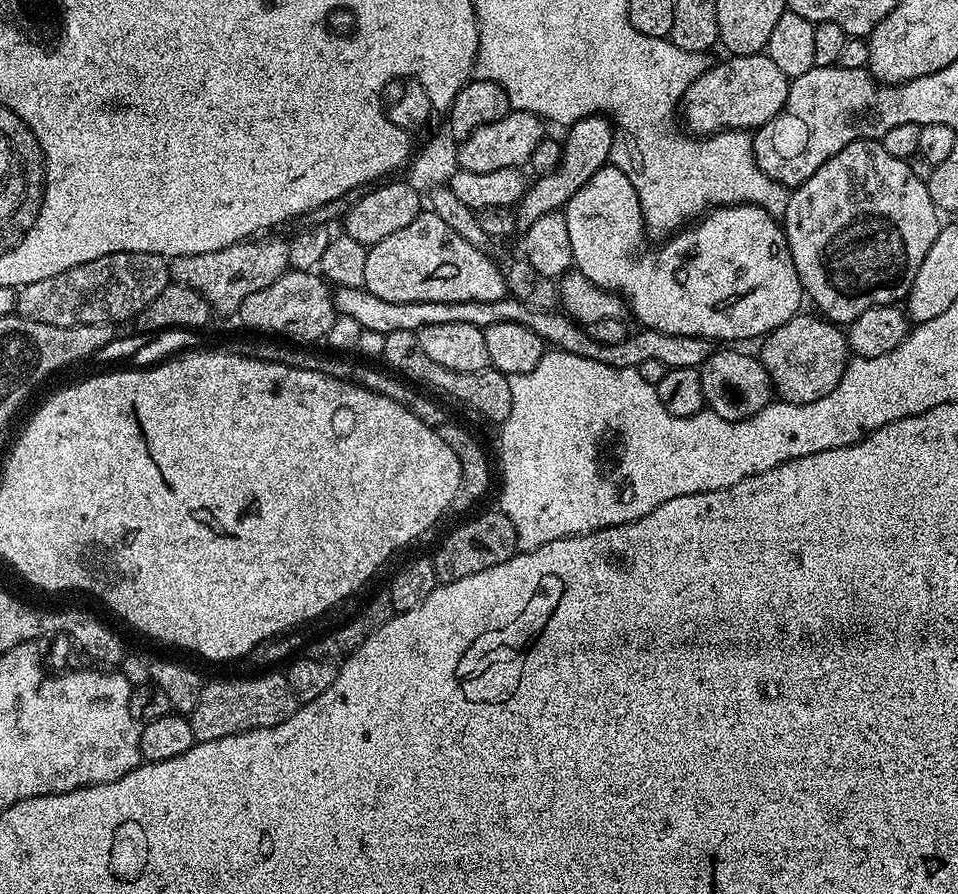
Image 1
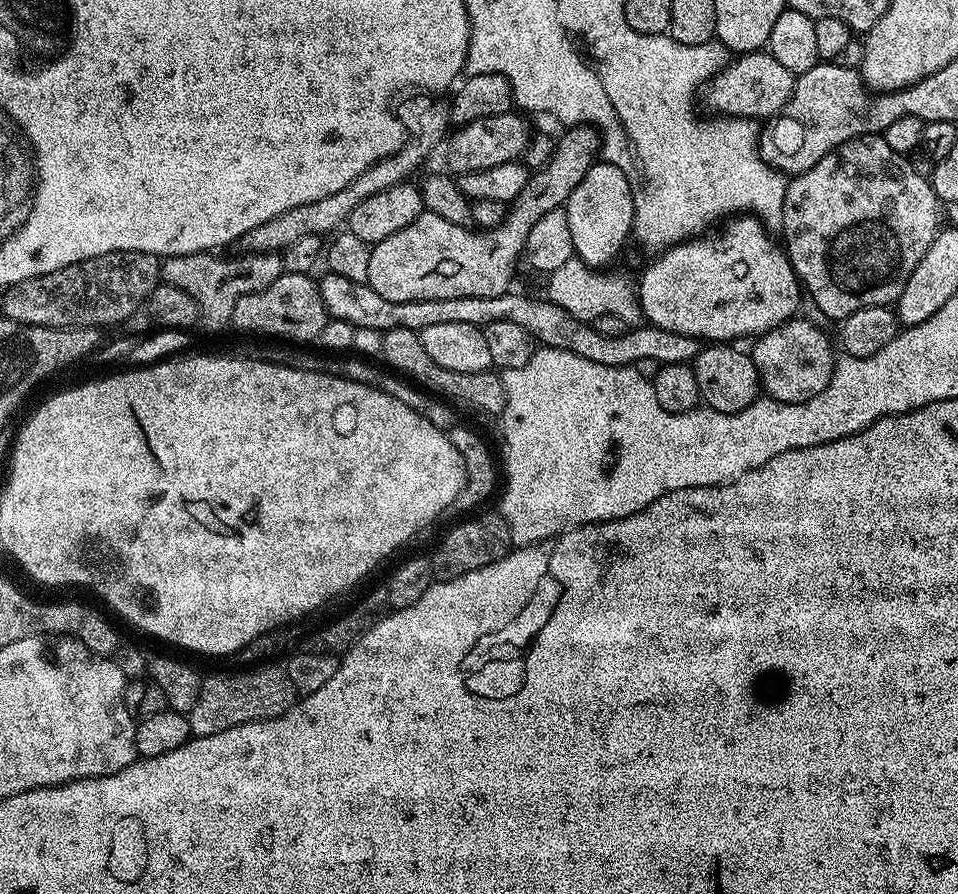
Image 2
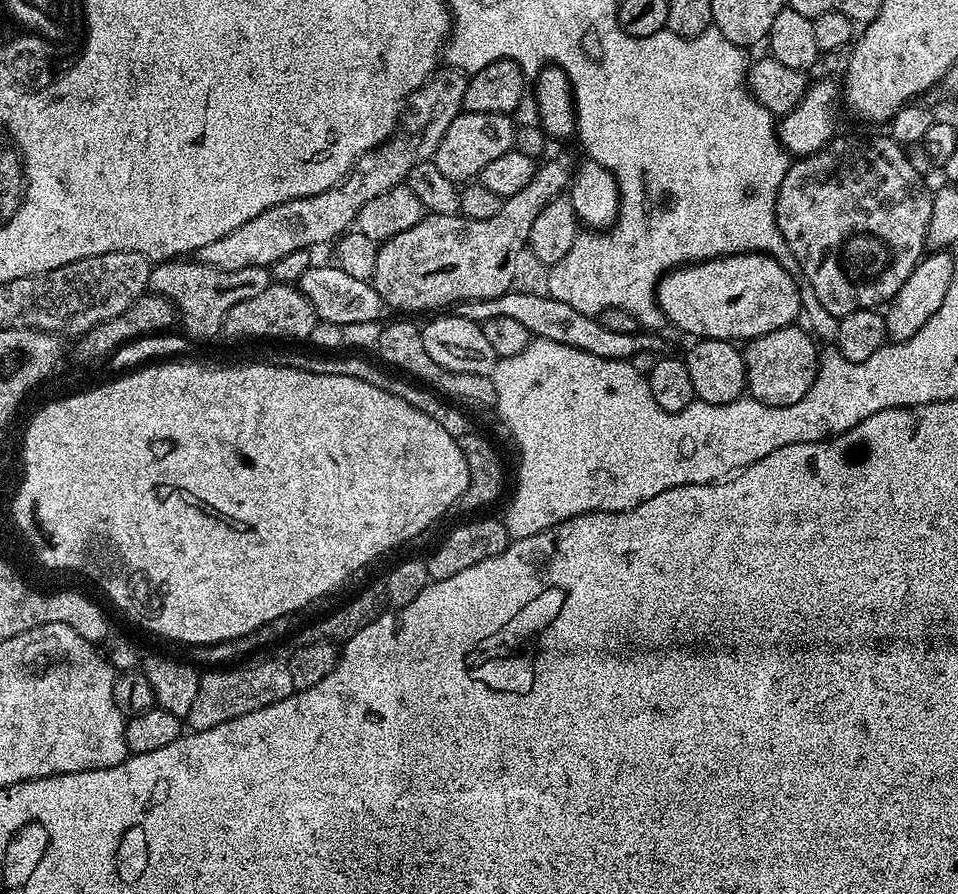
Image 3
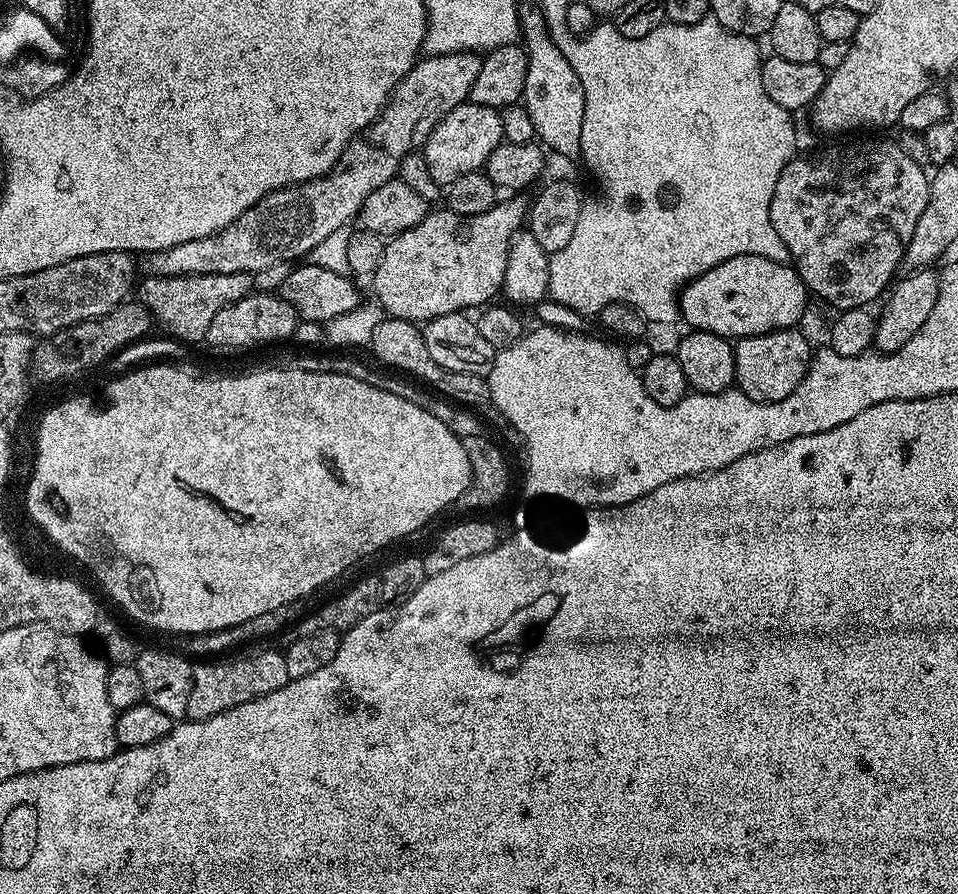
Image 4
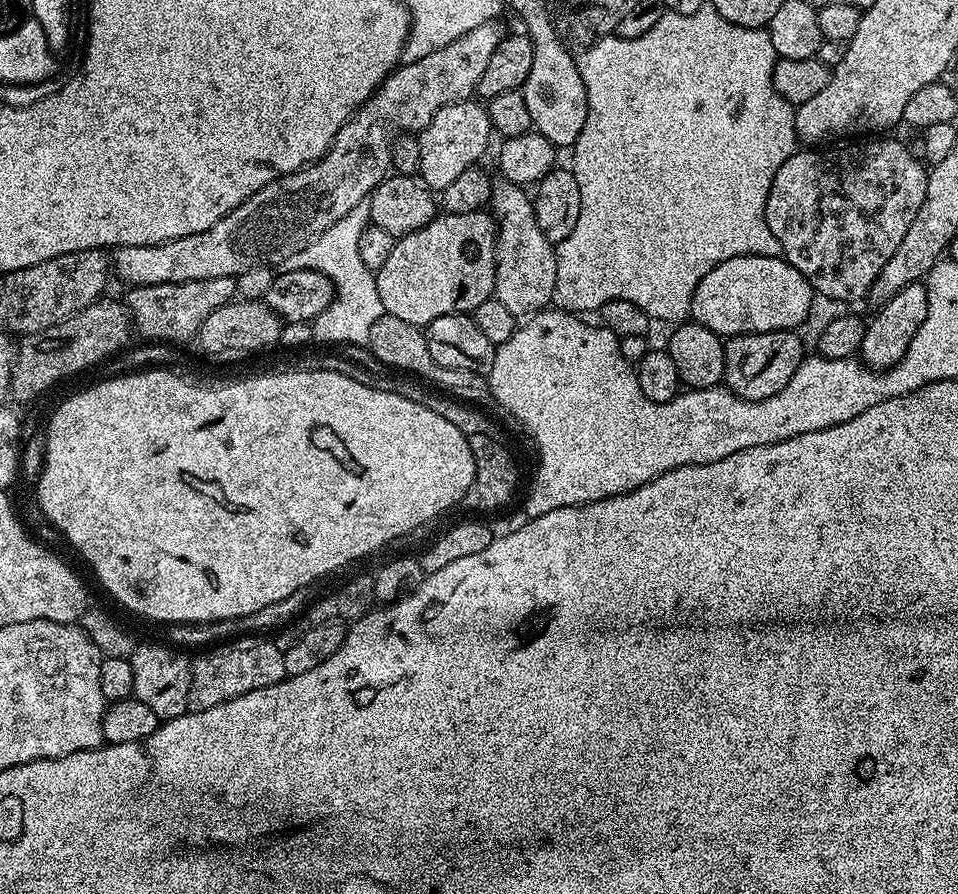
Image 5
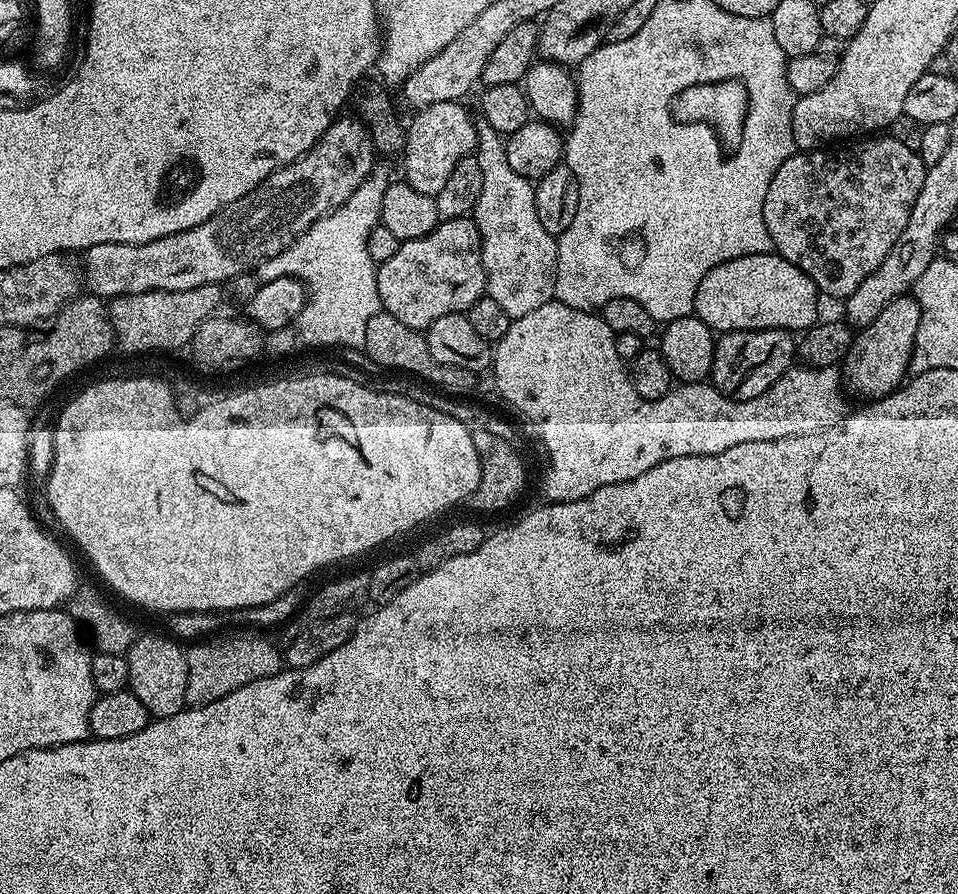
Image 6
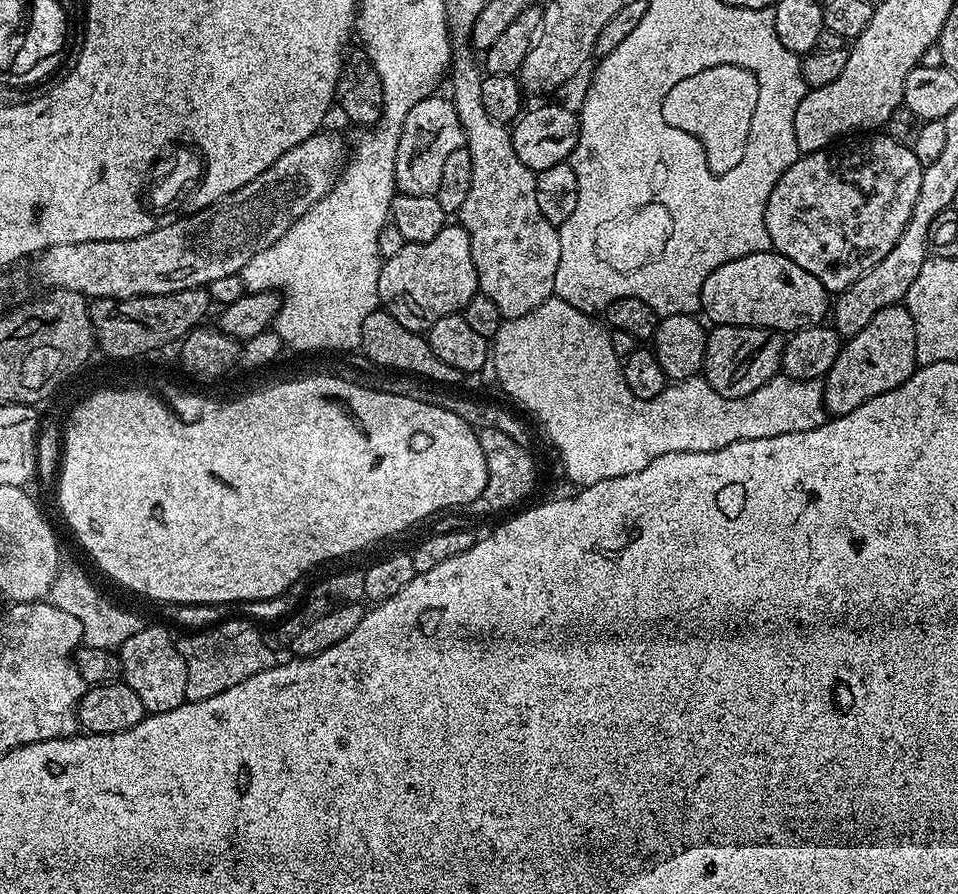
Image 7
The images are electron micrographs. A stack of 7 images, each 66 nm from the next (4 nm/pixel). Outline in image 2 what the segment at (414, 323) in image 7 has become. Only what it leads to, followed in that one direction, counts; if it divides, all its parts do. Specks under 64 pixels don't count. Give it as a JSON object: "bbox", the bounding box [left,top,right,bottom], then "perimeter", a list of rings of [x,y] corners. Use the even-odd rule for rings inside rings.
{"bbox":[368,124,602,302],"perimeter":[[[578,124],[564,130],[555,141],[546,166],[529,175],[518,198],[508,204],[506,218],[498,226],[477,230],[472,226],[446,222],[425,210],[410,226],[371,245],[368,284],[390,298],[390,302],[418,302],[430,298],[494,298],[509,291],[516,259],[521,259],[530,238],[530,226],[550,210],[568,203],[574,186],[582,182],[586,170],[597,163],[602,152],[602,136],[597,129]]]}

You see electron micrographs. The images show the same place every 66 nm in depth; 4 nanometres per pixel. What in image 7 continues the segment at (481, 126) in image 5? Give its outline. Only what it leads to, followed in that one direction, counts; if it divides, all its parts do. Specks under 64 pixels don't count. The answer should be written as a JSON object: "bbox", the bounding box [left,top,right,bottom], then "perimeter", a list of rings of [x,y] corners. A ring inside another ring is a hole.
{"bbox":[394,94,465,196],"perimeter":[[[433,94],[422,98],[422,102],[414,102],[410,114],[406,114],[406,122],[402,122],[402,134],[398,138],[398,158],[394,162],[396,186],[400,192],[435,196],[438,182],[442,182],[446,158],[450,158],[454,150],[465,147],[462,122],[458,122],[458,110],[454,110],[447,95],[440,95]]]}

